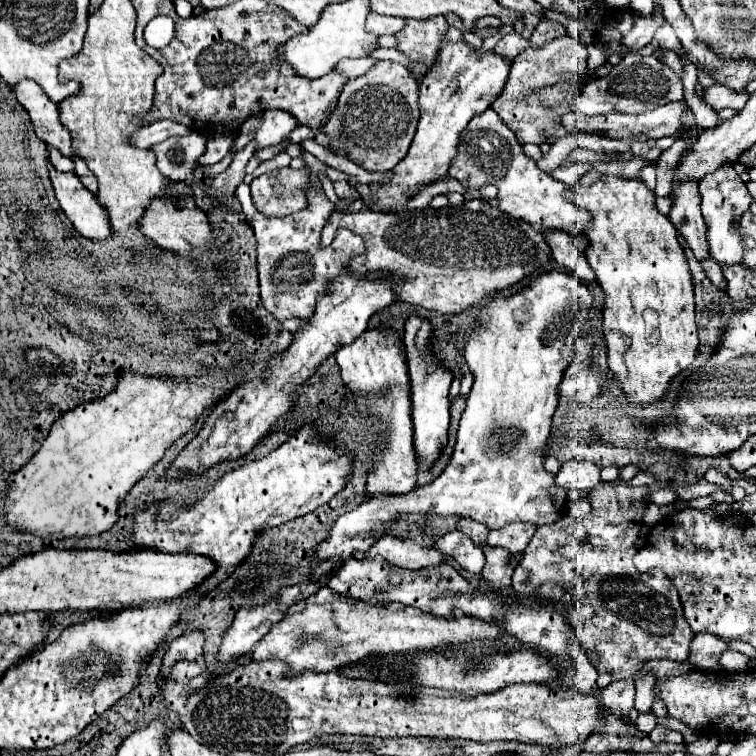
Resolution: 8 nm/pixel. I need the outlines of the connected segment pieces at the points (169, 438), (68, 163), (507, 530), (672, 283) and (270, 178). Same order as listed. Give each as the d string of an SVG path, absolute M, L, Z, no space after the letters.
M122 374L120 382L118 382L118 388L114 392L110 392L106 398L102 400L94 400L94 402L88 402L88 404L80 404L76 406L74 410L66 412L62 418L58 418L58 422L54 422L48 438L44 440L42 448L38 450L38 454L26 464L22 466L18 472L14 472L14 476L10 476L10 494L6 498L6 522L14 528L20 528L20 530L26 530L26 532L34 532L42 538L66 538L66 536L96 536L104 530L110 530L112 524L118 520L118 514L116 514L116 508L118 504L122 502L122 498L130 492L130 488L136 484L136 480L140 480L164 454L166 448L172 446L172 442L176 438L180 438L182 434L186 434L192 424L196 422L196 418L212 404L212 398L220 398L224 396L232 386L236 384L236 380L232 376L226 376L226 378L216 378L216 376L198 376L198 378L188 378L188 380L180 380L180 378L144 378L144 376L138 376L138 374Z
M50 150L50 162L58 172L72 172L72 160L62 156L58 150Z
M514 522L514 524L508 524L508 526L500 528L500 530L490 530L486 546L504 548L510 554L524 552L524 548L528 546L528 542L534 536L534 530L536 530L534 526L524 524L524 522Z
M602 174L600 180L602 182L594 184L588 190L574 184L572 188L568 188L568 192L578 206L584 206L594 216L592 226L586 228L586 238L590 240L586 258L604 292L602 326L608 346L608 366L612 380L618 382L628 404L662 402L674 376L686 370L698 356L698 326L694 318L692 276L688 272L688 262L678 242L676 228L664 214L658 212L654 194L642 182L628 182L622 176Z
M276 169L252 180L254 206L268 216L284 216L306 208L306 169Z

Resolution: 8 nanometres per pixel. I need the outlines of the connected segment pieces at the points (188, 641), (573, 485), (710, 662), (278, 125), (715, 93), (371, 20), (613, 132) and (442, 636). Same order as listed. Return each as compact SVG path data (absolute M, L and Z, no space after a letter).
M188 632L184 636L180 636L178 640L170 642L170 648L164 656L164 664L160 668L160 676L158 676L158 684L166 678L168 670L172 670L172 666L180 660L186 662L194 662L198 660L198 656L202 656L202 646L204 646L204 638L202 632Z
M568 460L556 474L556 484L566 490L590 490L600 482L600 468L588 460Z
M698 632L694 634L694 642L690 644L690 658L688 662L692 666L698 666L702 670L718 668L718 658L726 650L726 642L720 640L714 634Z
M282 110L264 112L264 122L254 134L256 152L260 152L266 146L274 146L274 144L282 142L296 126L298 126L296 118L288 112L282 112Z
M719 84L707 87L704 91L705 103L714 110L732 108L739 111L745 106L749 96L750 94L746 89L734 92L734 90Z
M370 12L368 16L368 22L366 22L366 28L378 36L384 36L384 34L396 34L398 30L402 30L402 26L406 24L404 18L394 18L394 16L382 16L382 14L376 14L376 12Z
M686 100L680 102L670 102L664 106L658 106L652 112L642 112L642 114L622 114L622 112L614 112L614 114L598 114L598 116L584 116L578 112L570 112L562 118L562 124L568 128L568 132L594 132L594 134L604 134L608 138L618 138L624 142L646 142L646 140L658 140L664 136L674 136L678 134L678 130L682 130L682 118L690 112L690 106L686 104Z
M322 586L316 594L308 596L306 600L294 604L280 622L276 622L268 634L260 638L256 648L252 650L250 658L252 662L262 660L282 660L288 664L288 670L284 674L302 674L306 670L312 672L330 672L338 670L346 664L358 662L366 654L388 654L388 652L412 652L412 650L430 650L442 642L468 642L468 640L490 640L498 638L502 634L502 628L494 624L484 624L474 618L466 618L460 612L456 614L454 622L448 622L444 618L432 616L428 612L422 612L418 608L410 608L398 602L392 604L368 604L362 600L354 600L346 594L334 594L328 586Z

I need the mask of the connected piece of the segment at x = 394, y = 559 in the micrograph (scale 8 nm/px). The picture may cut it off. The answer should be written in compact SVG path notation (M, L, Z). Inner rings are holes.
M382 536L376 546L372 546L370 552L356 552L354 556L358 560L364 558L372 558L372 556L380 556L386 562L390 562L392 566L400 566L400 568L408 568L408 570L420 570L420 568L428 568L428 566L438 566L448 562L448 556L444 556L440 550L436 548L426 548L426 546L418 546L412 540L400 540L394 536Z

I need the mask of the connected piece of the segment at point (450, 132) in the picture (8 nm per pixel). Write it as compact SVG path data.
M464 42L444 46L438 64L420 82L420 98L418 98L420 122L414 140L410 144L410 150L402 158L402 162L394 168L394 176L382 182L384 188L374 192L374 200L380 202L382 206L406 204L406 200L410 198L408 190L428 184L438 176L444 176L450 168L450 162L456 156L460 132L468 126L468 122L474 116L490 108L494 98L500 94L500 90L506 84L508 70L510 70L510 62L502 56L490 52L476 54Z

